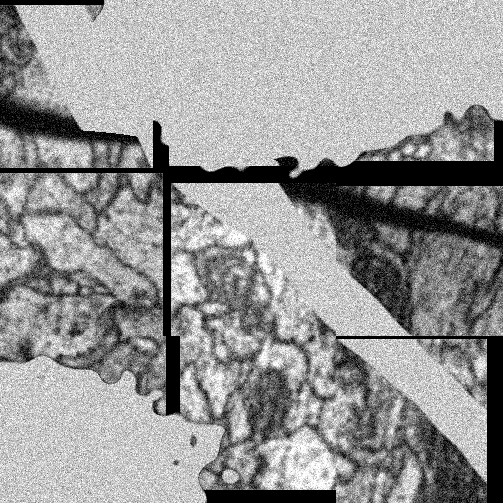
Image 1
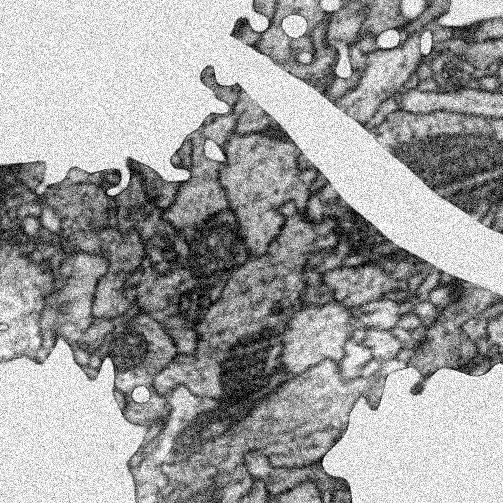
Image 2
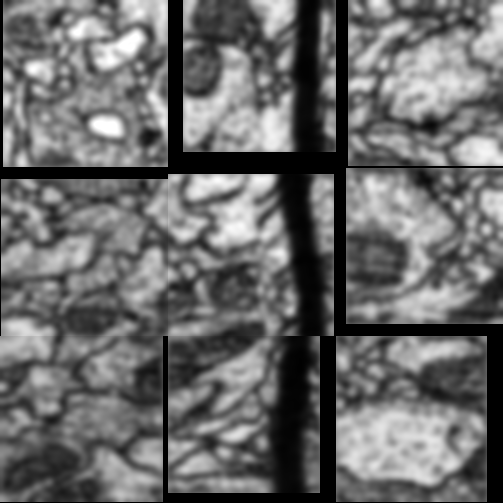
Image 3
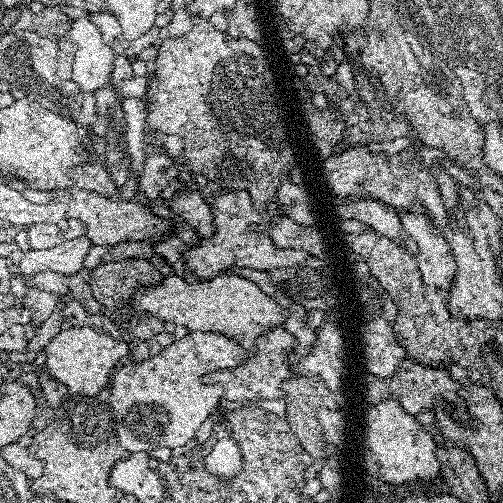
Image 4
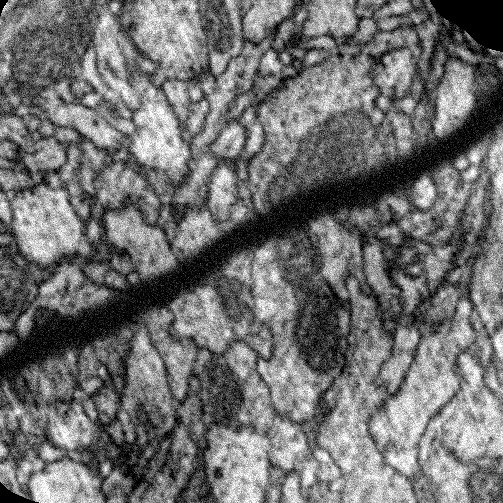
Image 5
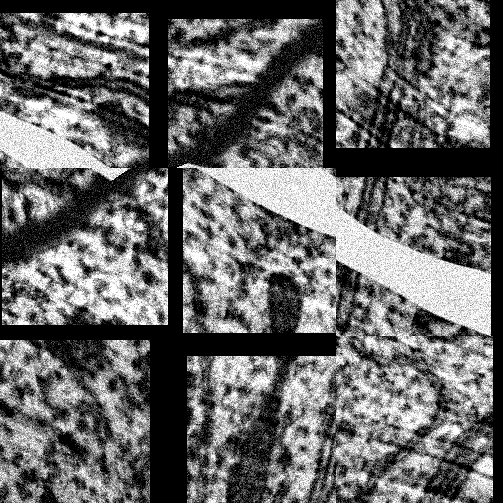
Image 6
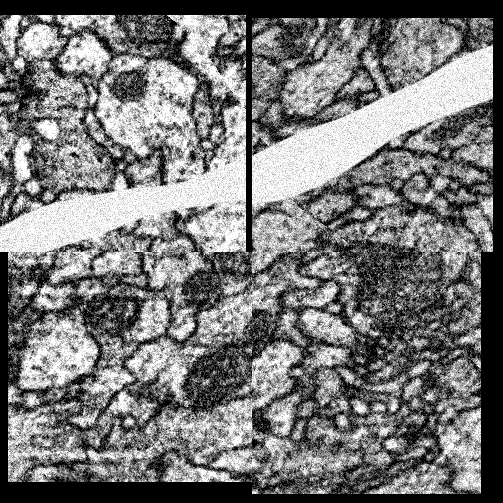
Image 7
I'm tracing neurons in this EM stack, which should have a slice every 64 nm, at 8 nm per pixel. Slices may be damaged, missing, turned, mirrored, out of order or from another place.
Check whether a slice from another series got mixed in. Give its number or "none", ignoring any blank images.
6

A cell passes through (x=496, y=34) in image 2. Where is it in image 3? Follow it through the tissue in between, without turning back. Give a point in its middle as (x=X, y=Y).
(x=478, y=155)

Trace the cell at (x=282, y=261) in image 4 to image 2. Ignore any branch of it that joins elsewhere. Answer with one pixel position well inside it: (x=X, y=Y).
(x=258, y=175)

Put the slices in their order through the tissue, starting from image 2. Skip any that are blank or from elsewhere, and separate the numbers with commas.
2, 1, 7, 5, 4, 3

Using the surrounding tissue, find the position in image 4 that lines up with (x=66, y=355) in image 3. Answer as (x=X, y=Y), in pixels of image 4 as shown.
(x=385, y=393)

